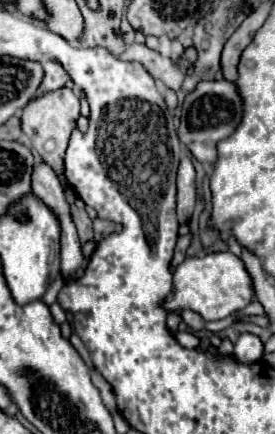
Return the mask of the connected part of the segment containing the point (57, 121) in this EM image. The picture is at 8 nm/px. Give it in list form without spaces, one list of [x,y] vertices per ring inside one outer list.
[[[61,88],[57,92],[49,92],[37,100],[31,100],[23,108],[23,116],[21,116],[21,126],[23,126],[25,136],[31,142],[31,148],[37,152],[39,158],[43,158],[43,162],[47,162],[55,170],[63,186],[67,186],[63,154],[67,150],[71,132],[77,128],[77,118],[79,118],[79,96],[69,88]]]

